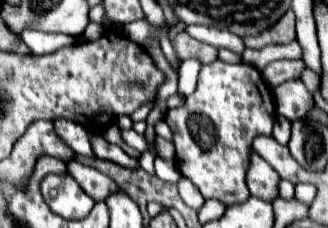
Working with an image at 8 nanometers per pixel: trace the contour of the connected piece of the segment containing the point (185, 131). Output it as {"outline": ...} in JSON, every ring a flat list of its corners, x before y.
{"outline":[[221,60,205,64,195,92,181,108,169,110,165,120,173,132,181,174,199,188,205,200,217,198,225,206,231,206,251,196,245,180,251,164,251,144,261,134,271,136,275,124,271,92,255,66,225,64]]}

